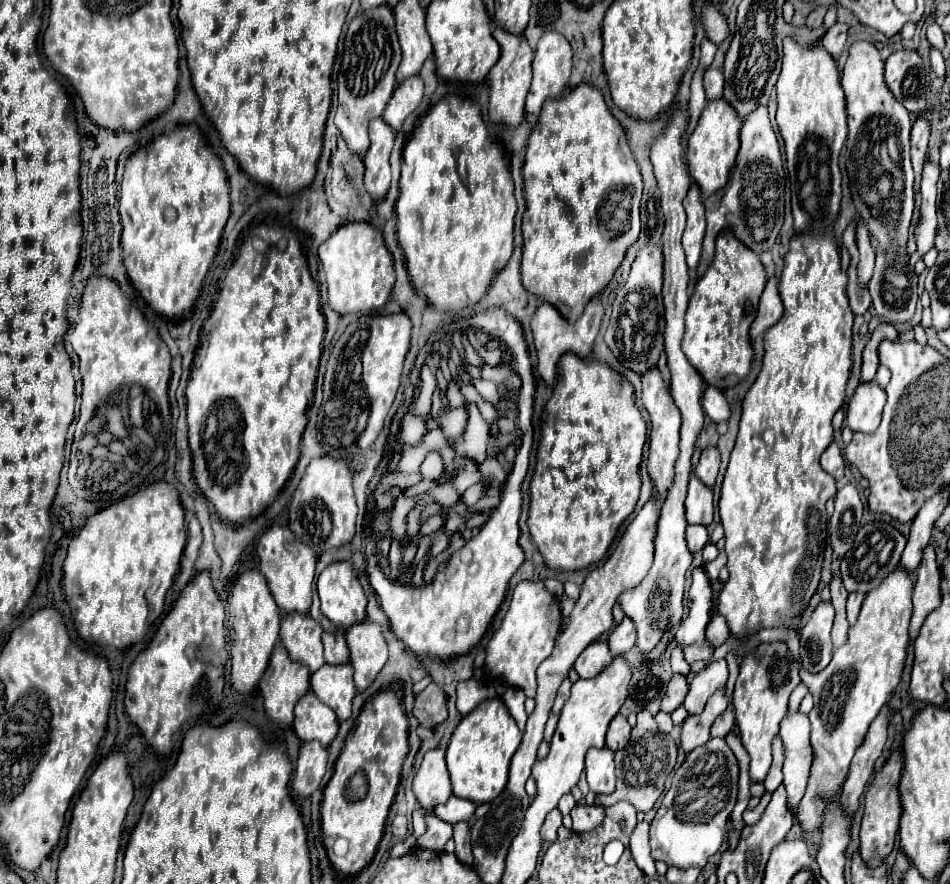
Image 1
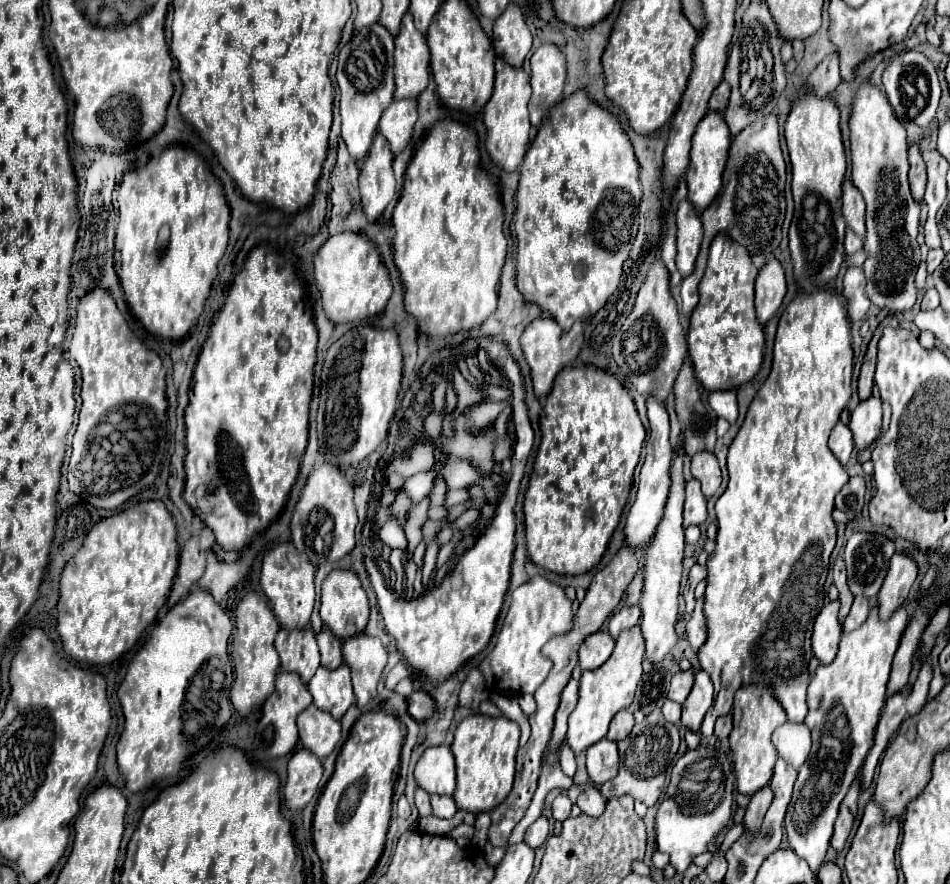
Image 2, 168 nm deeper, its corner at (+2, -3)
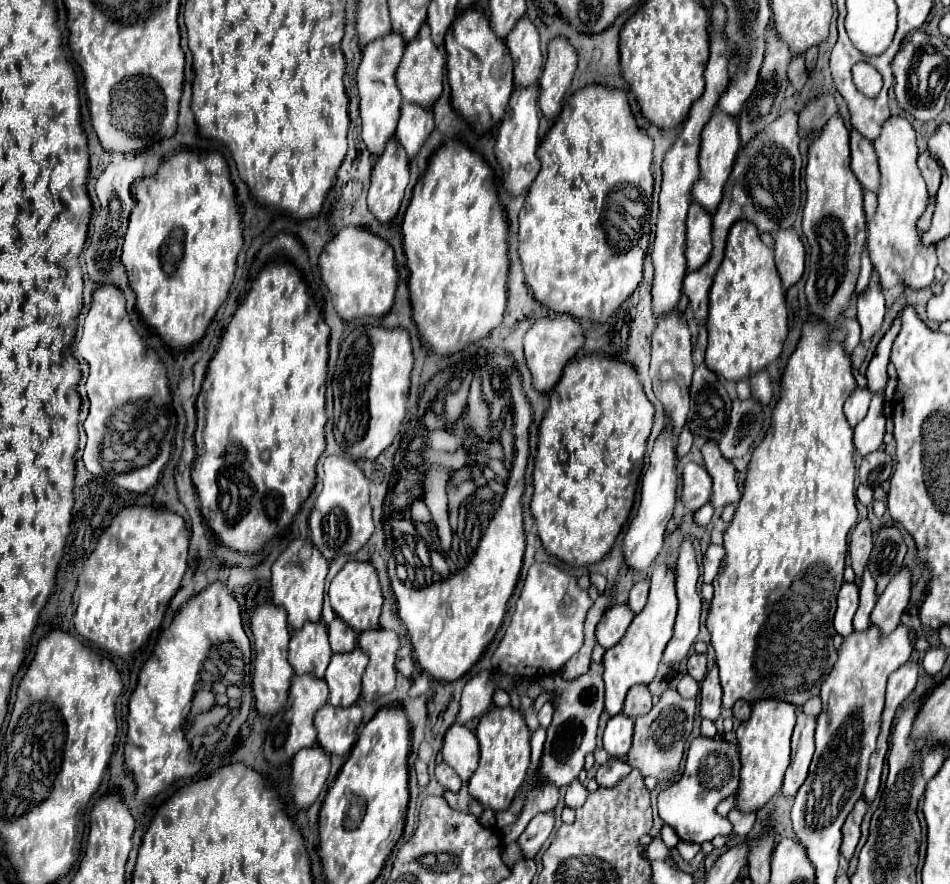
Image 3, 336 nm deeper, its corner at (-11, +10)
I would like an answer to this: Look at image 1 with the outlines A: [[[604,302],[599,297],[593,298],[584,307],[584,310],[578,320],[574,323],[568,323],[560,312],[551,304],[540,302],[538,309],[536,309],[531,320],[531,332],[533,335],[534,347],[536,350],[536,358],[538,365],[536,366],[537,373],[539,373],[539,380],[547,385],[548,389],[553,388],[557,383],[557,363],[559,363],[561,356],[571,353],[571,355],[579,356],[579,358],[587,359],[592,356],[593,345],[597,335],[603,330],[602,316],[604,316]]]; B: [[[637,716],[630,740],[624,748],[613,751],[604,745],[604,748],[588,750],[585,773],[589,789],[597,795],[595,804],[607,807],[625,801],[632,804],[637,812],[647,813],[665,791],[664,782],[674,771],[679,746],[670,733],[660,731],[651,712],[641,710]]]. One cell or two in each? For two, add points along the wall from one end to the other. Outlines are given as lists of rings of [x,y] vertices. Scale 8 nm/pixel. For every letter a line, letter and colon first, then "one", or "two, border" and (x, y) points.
A: one
B: two, border (615, 751), (614, 774), (616, 780), (614, 788), (607, 794), (600, 793), (597, 795)

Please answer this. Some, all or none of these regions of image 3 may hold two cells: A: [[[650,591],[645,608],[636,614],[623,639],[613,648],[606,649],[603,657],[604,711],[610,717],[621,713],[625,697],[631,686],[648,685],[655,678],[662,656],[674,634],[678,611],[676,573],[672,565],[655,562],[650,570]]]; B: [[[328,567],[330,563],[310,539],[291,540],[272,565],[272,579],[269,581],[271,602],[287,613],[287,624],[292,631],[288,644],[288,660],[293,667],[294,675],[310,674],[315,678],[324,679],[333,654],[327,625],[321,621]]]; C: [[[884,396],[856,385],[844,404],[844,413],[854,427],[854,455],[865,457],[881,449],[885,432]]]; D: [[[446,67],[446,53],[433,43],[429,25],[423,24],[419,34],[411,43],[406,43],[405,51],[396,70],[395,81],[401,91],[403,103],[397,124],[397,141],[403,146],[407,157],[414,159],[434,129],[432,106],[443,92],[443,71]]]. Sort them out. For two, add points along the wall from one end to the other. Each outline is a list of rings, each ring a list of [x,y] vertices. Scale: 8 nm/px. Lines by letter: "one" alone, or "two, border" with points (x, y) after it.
A: one
B: two, border (320, 621), (307, 621), (299, 629), (292, 631)
C: two, border (873, 394), (870, 397), (866, 414), (854, 427)
D: two, border (403, 103), (406, 101), (431, 109)

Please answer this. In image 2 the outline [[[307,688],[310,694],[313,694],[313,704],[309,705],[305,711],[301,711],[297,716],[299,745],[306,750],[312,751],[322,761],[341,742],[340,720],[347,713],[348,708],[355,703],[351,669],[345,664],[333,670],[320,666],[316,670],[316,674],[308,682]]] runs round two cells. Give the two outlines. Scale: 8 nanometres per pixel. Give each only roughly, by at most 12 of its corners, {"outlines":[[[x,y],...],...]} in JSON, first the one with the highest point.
{"outlines":[[[318,667],[313,705],[340,721],[355,703],[351,669]],[[316,705],[296,723],[300,747],[321,761],[341,742],[341,722]]]}

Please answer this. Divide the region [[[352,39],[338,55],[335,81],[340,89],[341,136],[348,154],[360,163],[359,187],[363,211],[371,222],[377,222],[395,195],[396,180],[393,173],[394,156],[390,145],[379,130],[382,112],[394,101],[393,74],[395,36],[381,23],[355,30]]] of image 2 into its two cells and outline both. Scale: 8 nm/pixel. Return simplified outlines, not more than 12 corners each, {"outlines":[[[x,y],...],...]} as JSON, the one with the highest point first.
{"outlines":[[[376,22],[340,49],[341,136],[361,164],[394,101],[395,36]],[[376,132],[360,165],[363,211],[377,222],[395,195],[394,156]]]}

